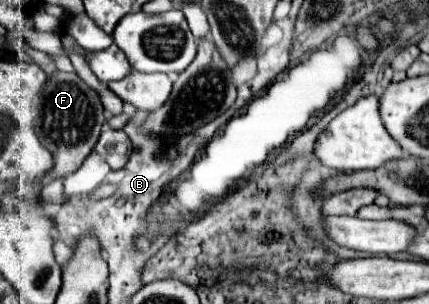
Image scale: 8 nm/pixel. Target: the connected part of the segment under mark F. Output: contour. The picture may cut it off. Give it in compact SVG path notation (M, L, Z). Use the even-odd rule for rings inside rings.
M53 72L47 76L41 92L33 100L33 130L41 144L53 154L53 168L45 174L45 182L73 174L87 154L95 148L103 126L103 104L99 94L89 88L75 72Z

